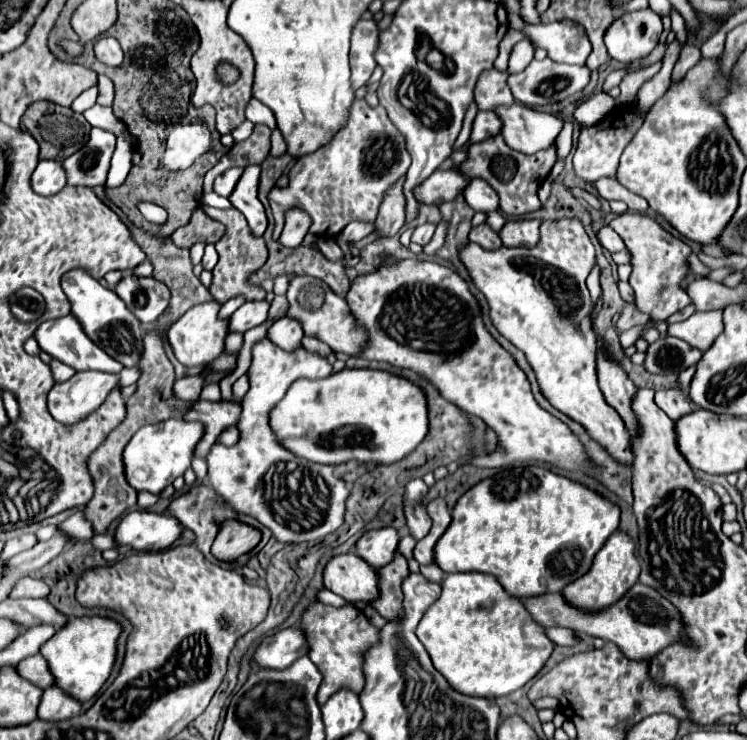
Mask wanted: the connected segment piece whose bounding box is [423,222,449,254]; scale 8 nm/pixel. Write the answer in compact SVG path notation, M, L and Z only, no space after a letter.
M439 222L431 242L427 246L423 246L423 252L425 254L435 254L443 244L445 244L445 236L447 236L447 230L449 230L449 222Z

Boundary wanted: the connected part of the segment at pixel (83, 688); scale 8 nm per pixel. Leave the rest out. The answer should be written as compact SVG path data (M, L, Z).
M71 618L67 626L57 630L57 634L41 646L41 654L53 672L55 686L75 700L91 700L111 674L119 632L119 624L109 618Z

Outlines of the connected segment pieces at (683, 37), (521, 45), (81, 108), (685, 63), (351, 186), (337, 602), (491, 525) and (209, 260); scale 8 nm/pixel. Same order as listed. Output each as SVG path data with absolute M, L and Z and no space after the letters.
M673 12L673 16L671 16L671 22L673 22L673 32L675 32L675 40L681 44L681 48L687 44L687 30L685 30L685 22L683 22L683 18L677 14L677 12Z
M517 42L509 56L509 72L521 72L533 60L533 46L529 42Z
M97 86L85 90L81 96L77 96L77 100L71 104L71 109L75 112L85 112L87 108L91 108L95 104L95 98L97 98Z
M687 44L683 50L681 50L681 56L673 68L673 80L679 80L681 76L685 76L685 70L689 70L691 66L695 66L697 62L701 60L701 52L697 46L691 46Z
M355 100L349 108L349 116L347 122L343 124L343 128L333 136L333 140L329 140L329 144L321 146L317 152L303 156L295 162L295 166L289 170L289 184L285 188L275 186L269 192L269 204L275 216L275 230L273 234L281 234L283 226L285 226L285 212L291 208L299 208L303 212L307 212L313 220L311 224L311 232L317 236L335 236L339 234L349 222L353 220L375 220L379 204L383 200L385 190L395 184L397 178L401 178L407 168L411 164L411 158L405 150L405 140L403 136L397 132L397 128L391 124L391 120L387 118L385 108L369 108L365 104L365 100Z
M323 588L319 591L319 593L317 594L317 598L321 603L326 605L332 605L337 608L348 604L348 602L345 601L343 598L327 590L326 588Z
M515 466L481 480L469 488L451 512L453 520L445 536L437 540L435 564L445 572L483 572L491 574L515 598L541 596L547 592L561 592L567 584L581 578L597 550L619 526L619 508L599 494L557 476L539 466Z
M207 244L205 256L203 256L203 268L205 270L213 270L213 266L217 264L217 260L219 260L219 254L215 250L215 244Z

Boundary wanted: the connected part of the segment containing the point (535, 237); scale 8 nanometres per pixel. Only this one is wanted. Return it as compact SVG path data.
M509 220L499 232L503 246L535 246L539 242L539 224L539 220Z

